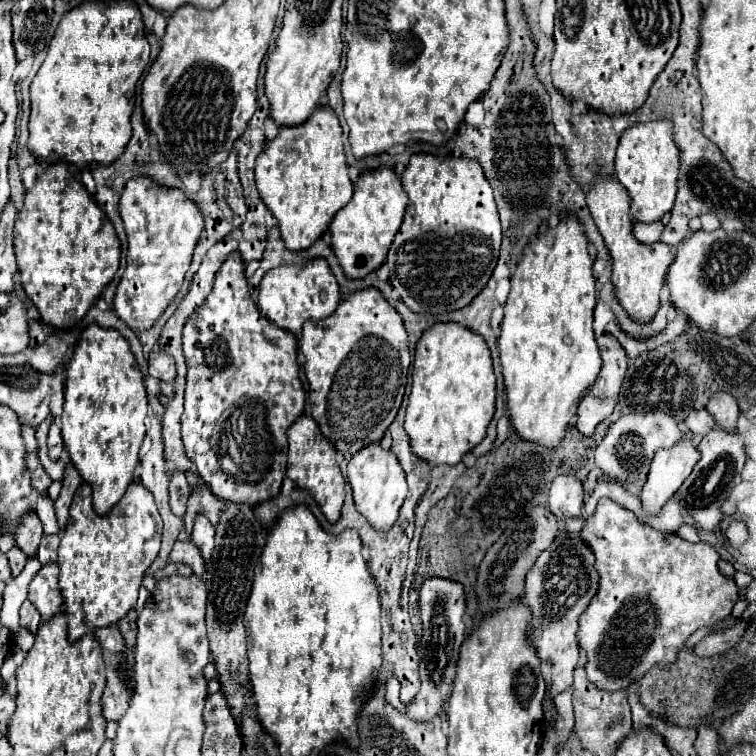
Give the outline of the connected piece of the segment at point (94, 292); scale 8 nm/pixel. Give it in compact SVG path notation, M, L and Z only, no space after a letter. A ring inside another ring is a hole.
M56 162L48 166L36 178L34 188L28 190L24 208L18 214L14 226L14 250L24 292L38 308L42 322L58 330L68 330L86 316L86 312L100 298L102 290L112 282L120 264L120 242L116 238L114 226L110 224L110 220L106 220L102 208L78 182L78 178L66 162Z

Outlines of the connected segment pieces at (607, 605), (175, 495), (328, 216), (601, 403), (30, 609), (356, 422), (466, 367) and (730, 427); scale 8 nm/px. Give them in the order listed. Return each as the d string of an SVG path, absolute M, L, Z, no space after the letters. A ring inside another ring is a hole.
M602 498L580 532L580 538L592 550L598 570L598 590L590 600L586 612L580 616L580 628L576 632L578 646L586 652L586 676L588 680L606 692L626 690L640 676L654 666L670 666L684 642L692 632L704 626L712 626L726 618L738 600L738 586L732 578L726 578L718 570L718 552L700 542L690 544L676 534L658 532L650 526L642 526L638 518L610 498Z
M172 476L170 478L170 506L176 516L184 518L188 498L190 498L190 486L186 482L186 476Z
M320 106L314 114L300 126L280 128L272 142L266 142L264 152L256 160L256 186L262 202L278 220L282 240L290 252L300 252L310 248L330 226L334 214L352 200L352 182L348 178L348 164L342 146L342 128L330 106Z
M602 334L602 336L598 336L596 342L598 342L600 356L602 356L602 368L600 368L600 374L598 374L594 386L586 392L586 396L578 404L578 414L576 414L578 416L576 418L576 428L584 436L592 436L594 428L614 412L614 408L618 404L618 394L620 394L620 388L622 388L622 380L626 376L626 360L628 358L626 358L624 348L616 342L616 338L610 336L610 334Z
M26 600L22 604L22 610L20 610L20 626L28 628L32 632L36 632L38 626L40 626L40 614L38 614L38 610L34 608L34 604L30 600Z
M376 288L354 292L346 296L338 304L336 312L326 320L308 320L304 324L300 352L306 358L304 368L310 382L310 416L316 420L322 434L334 444L334 448L346 456L352 456L358 450L380 442L384 432L396 418L408 382L410 352L400 314L396 314L396 310Z
M434 324L424 336L418 340L416 356L414 356L414 372L412 372L412 392L406 408L406 434L410 438L410 450L420 460L440 466L454 466L468 454L474 446L478 446L486 428L494 416L496 404L496 376L492 368L492 358L488 344L468 328L460 328L460 324Z
M718 392L718 396L710 398L710 404L706 406L706 410L712 414L714 422L724 428L726 432L734 432L736 430L736 420L740 416L738 404L730 394L722 394Z

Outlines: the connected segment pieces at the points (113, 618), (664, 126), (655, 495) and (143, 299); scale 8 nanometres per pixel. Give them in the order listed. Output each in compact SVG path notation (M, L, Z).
M132 482L122 496L122 500L112 508L108 516L96 514L92 506L92 488L82 484L70 506L70 520L66 530L62 532L62 542L58 548L58 566L60 566L60 592L66 606L68 618L68 640L76 642L84 634L94 632L94 628L112 626L120 618L124 618L138 600L138 588L142 578L160 550L160 534L162 534L162 518L154 504L154 498L140 482Z
M668 120L636 124L622 134L614 158L614 174L630 196L630 214L634 220L650 224L670 212L678 192L678 168L680 156L672 142L672 128Z
M686 434L674 448L658 450L650 464L648 480L640 494L644 512L656 516L690 476L696 462L698 448L692 444L690 434Z
M132 178L126 184L120 196L120 216L124 222L126 236L128 236L128 256L126 256L128 266L116 288L114 312L118 314L122 322L128 324L128 328L132 328L134 332L142 332L142 330L148 330L162 316L162 312L168 308L168 304L178 294L184 274L192 260L194 244L198 242L198 236L202 232L204 220L202 220L202 212L198 210L198 206L192 200L186 200L182 190L164 188L144 178Z

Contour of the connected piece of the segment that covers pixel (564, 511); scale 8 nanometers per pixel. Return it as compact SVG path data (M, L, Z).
M572 476L554 478L548 508L556 518L562 520L578 518L582 514L582 502L584 502L584 490L580 480L574 480Z

